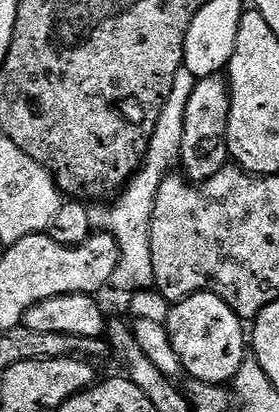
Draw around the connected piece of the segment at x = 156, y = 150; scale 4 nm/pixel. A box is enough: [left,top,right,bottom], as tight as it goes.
[110,68,196,292]

